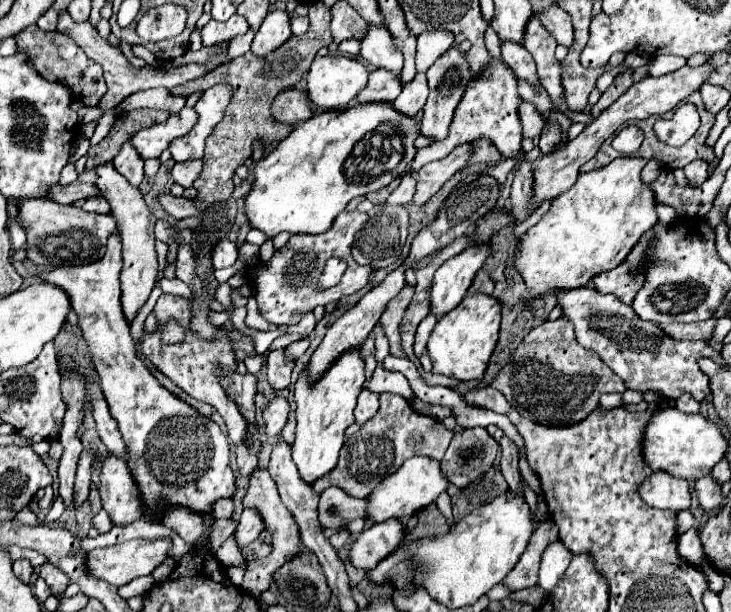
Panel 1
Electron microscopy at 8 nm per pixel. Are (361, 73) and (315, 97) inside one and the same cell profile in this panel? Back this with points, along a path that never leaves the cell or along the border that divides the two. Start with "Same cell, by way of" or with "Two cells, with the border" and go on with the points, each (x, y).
Same cell, by way of (325, 81)

